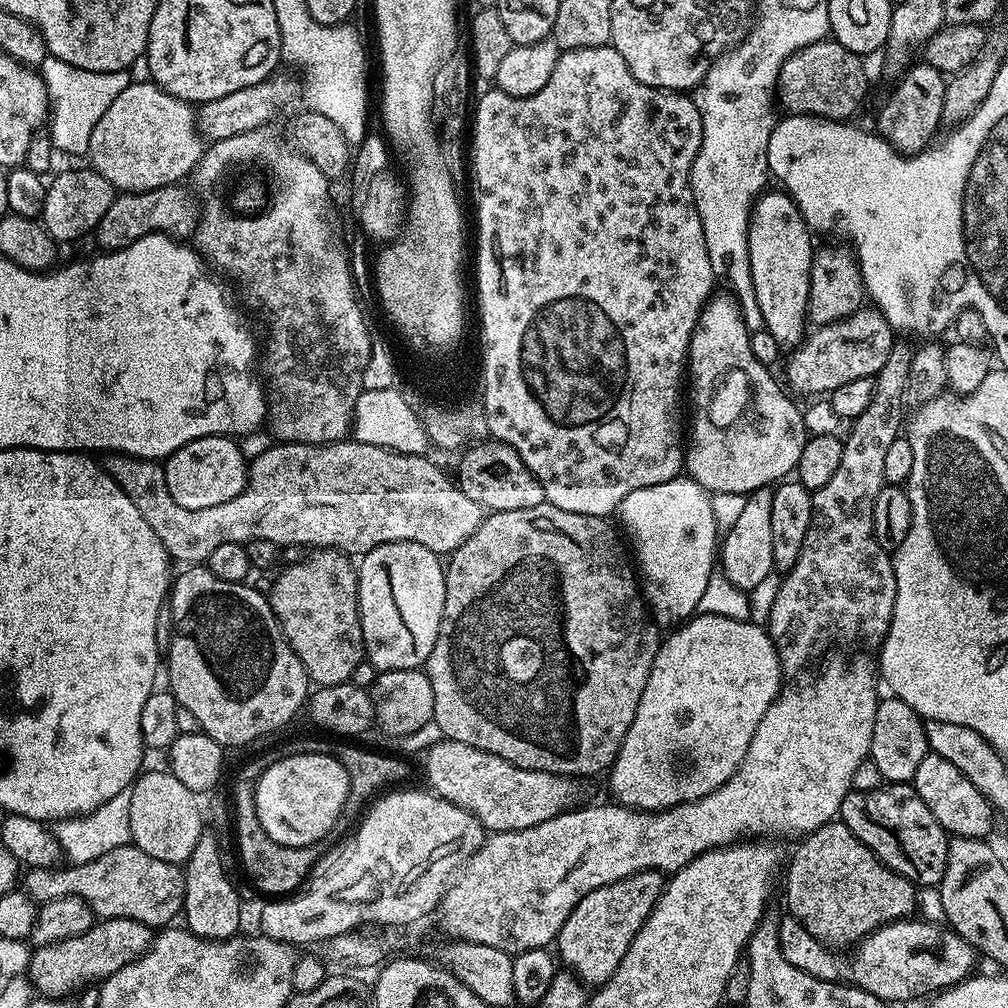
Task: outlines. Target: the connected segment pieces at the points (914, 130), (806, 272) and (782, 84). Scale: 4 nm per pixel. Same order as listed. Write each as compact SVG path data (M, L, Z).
M916 62L893 84L896 85L893 86L892 93L885 98L884 105L876 116L874 128L891 148L903 152L906 156L913 156L915 152L929 147L936 127L944 120L946 76L926 62Z
M764 190L756 197L752 213L748 216L748 249L750 250L750 274L754 278L754 298L758 298L758 310L762 310L764 329L778 341L781 349L791 350L806 336L808 319L808 299L810 298L810 270L814 251L813 233L804 221L804 215L787 191L770 192Z
M825 38L805 48L799 48L782 66L776 79L775 95L778 104L788 114L818 116L821 120L852 118L868 92L868 76L864 73L865 61L856 53L846 50L835 38Z

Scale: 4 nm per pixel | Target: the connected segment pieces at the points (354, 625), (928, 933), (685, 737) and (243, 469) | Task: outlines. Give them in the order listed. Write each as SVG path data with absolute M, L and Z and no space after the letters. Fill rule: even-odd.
M321 548L308 554L304 561L288 564L284 569L272 584L270 603L288 645L298 654L313 685L349 683L354 666L366 659L360 625L357 565L343 552Z
M897 918L889 924L883 924L859 941L860 948L860 980L859 987L865 988L870 994L889 1002L898 999L921 999L935 994L954 984L961 984L973 973L972 968L978 961L978 953L966 938L943 923L932 923L923 918Z
M696 614L669 632L672 633L669 636L667 633L663 637L658 654L654 658L654 666L650 670L646 690L642 690L642 698L638 702L634 722L630 722L630 730L626 730L626 738L618 750L616 761L606 776L613 794L616 795L613 796L615 803L622 804L626 808L635 808L641 812L661 812L663 808L673 808L679 804L702 798L706 794L718 790L718 786L725 784L738 770L740 763L744 761L744 755L750 746L750 738L754 738L754 730L758 730L758 722L762 722L762 714L766 714L766 710L782 691L782 683L780 684L782 665L778 658L778 650L763 627L754 625L748 620Z
M231 436L198 438L179 448L173 456L163 461L163 465L170 498L174 498L178 506L186 506L186 510L206 510L206 506L222 506L222 502L238 498L238 494L242 494L242 490L248 485L249 461L244 459L239 443Z

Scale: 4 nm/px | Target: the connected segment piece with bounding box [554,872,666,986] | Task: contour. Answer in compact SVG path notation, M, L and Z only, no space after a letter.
M639 872L586 894L586 898L574 906L570 918L566 918L555 938L559 963L585 986L605 984L614 970L618 970L622 958L626 958L630 942L634 942L638 930L654 910L658 898L664 893L665 883L663 872Z

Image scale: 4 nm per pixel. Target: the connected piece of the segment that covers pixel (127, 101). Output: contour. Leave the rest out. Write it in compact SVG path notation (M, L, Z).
M132 82L111 102L110 108L94 126L86 153L87 159L92 159L89 160L91 167L120 192L145 192L158 186L180 184L183 176L184 179L191 177L196 164L204 157L206 141L196 126L196 114L197 109L187 100L171 96L158 85Z

